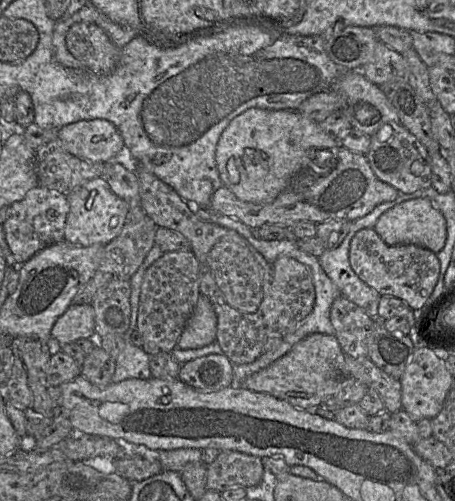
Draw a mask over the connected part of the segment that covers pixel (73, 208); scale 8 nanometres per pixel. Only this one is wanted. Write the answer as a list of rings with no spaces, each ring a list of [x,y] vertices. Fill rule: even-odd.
[[[103,177],[91,179],[81,186],[77,186],[67,195],[69,212],[67,215],[64,240],[67,242],[88,247],[94,244],[108,244],[116,238],[130,212],[129,203],[117,196]]]

